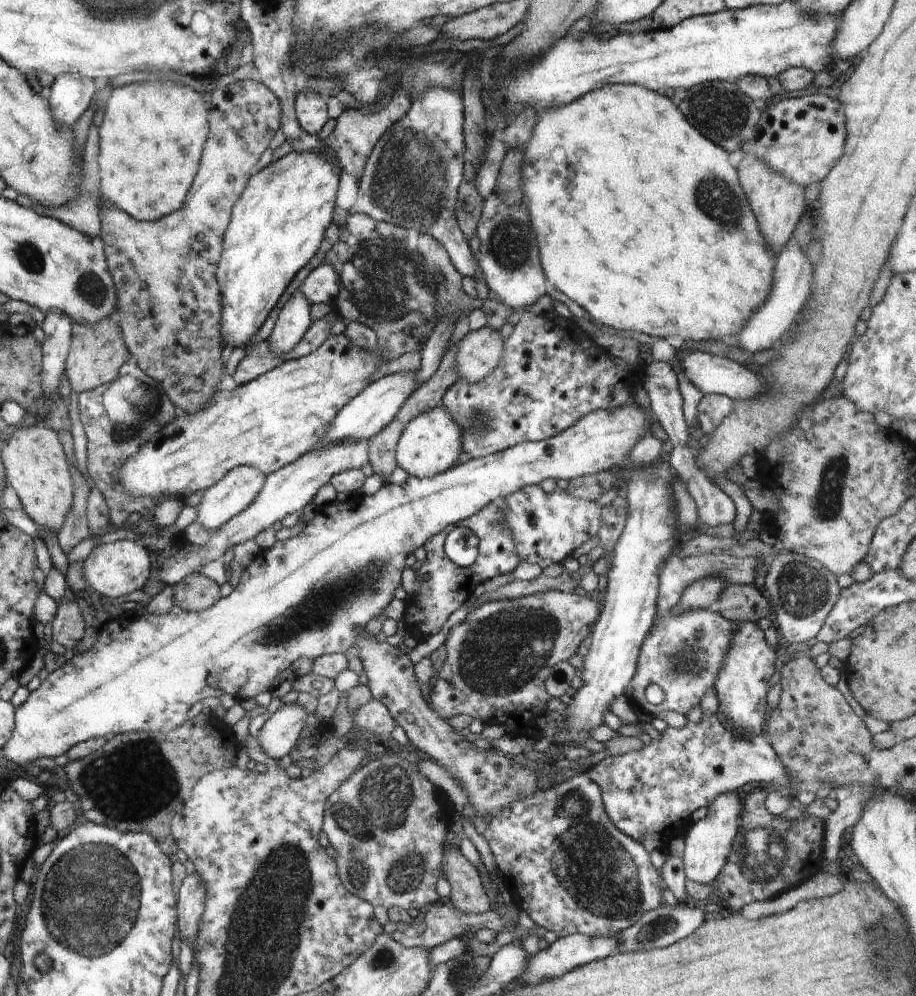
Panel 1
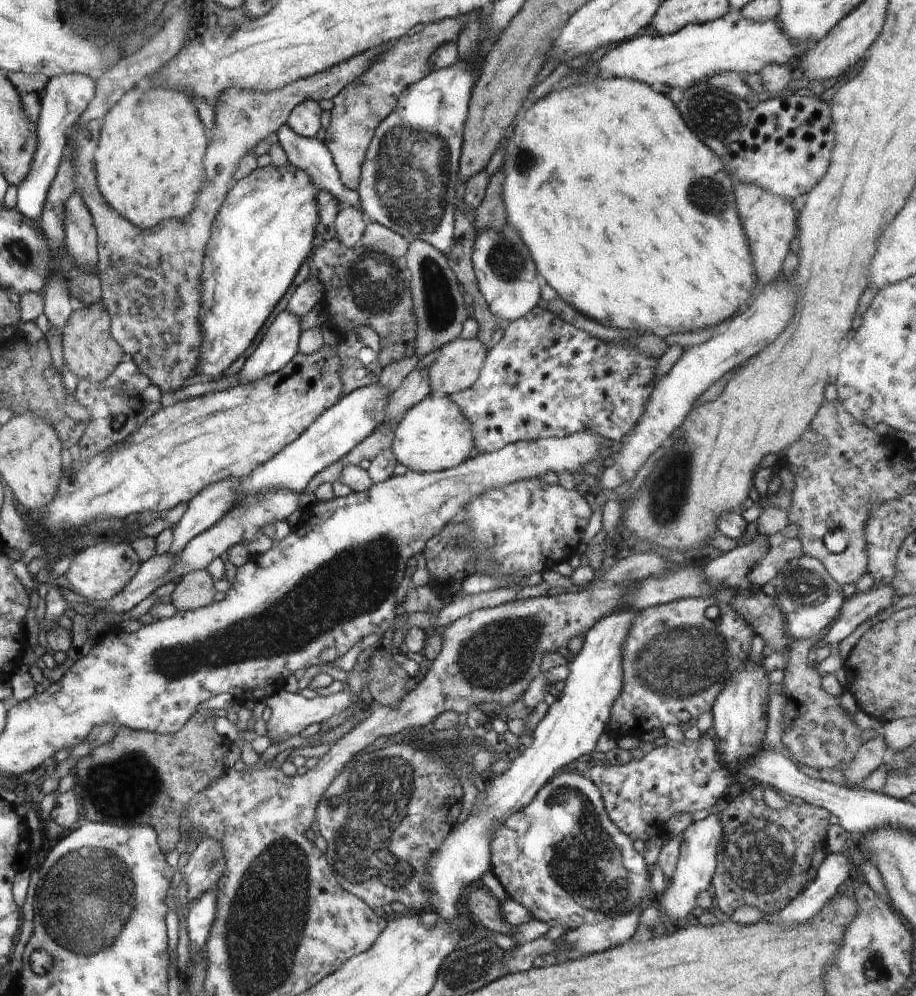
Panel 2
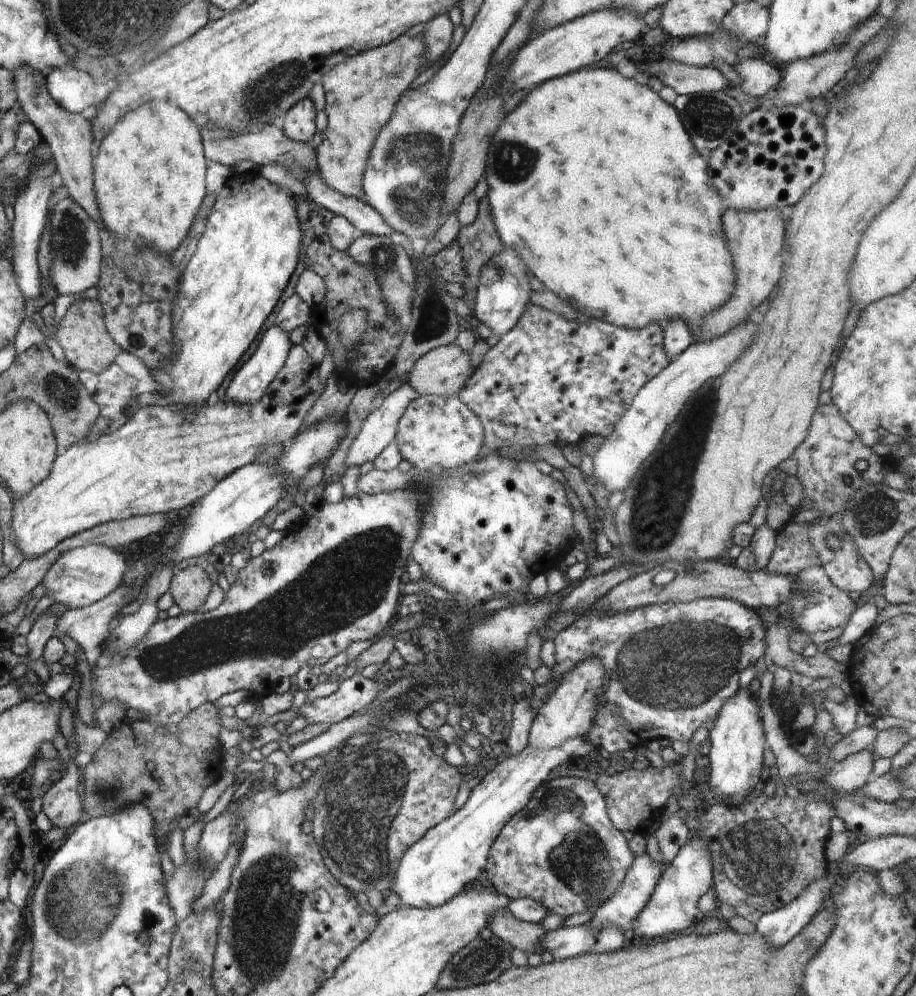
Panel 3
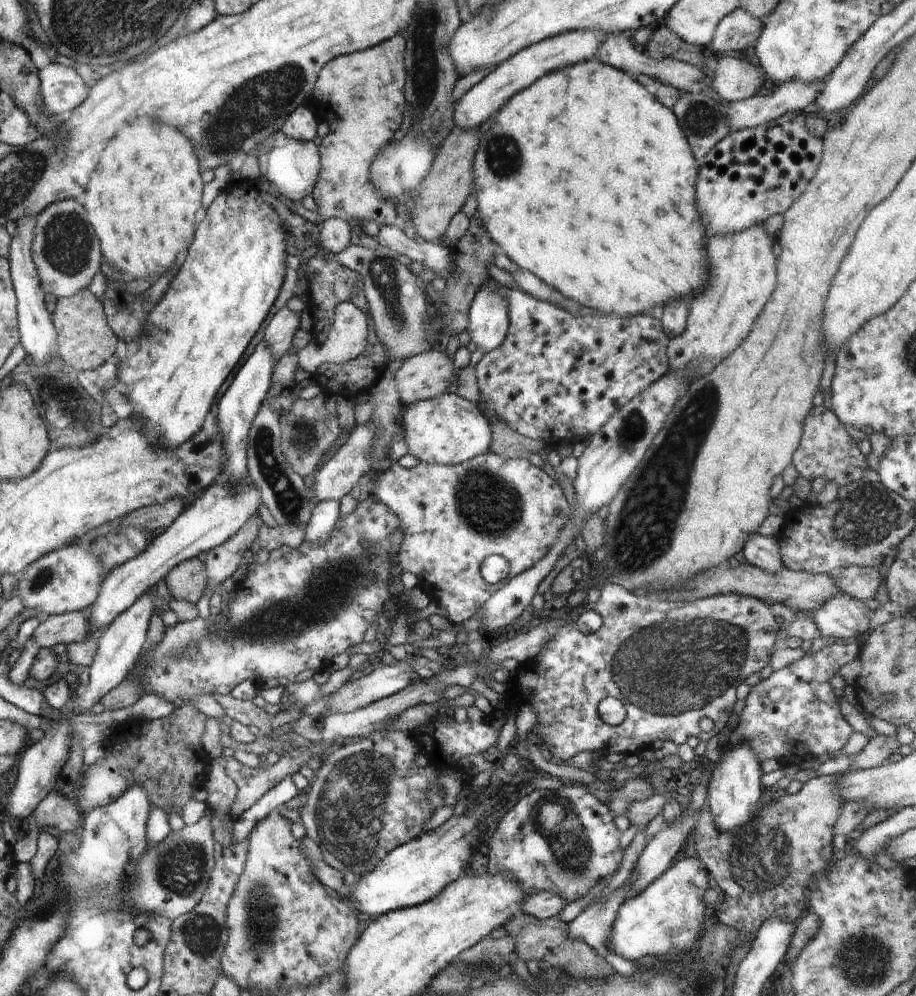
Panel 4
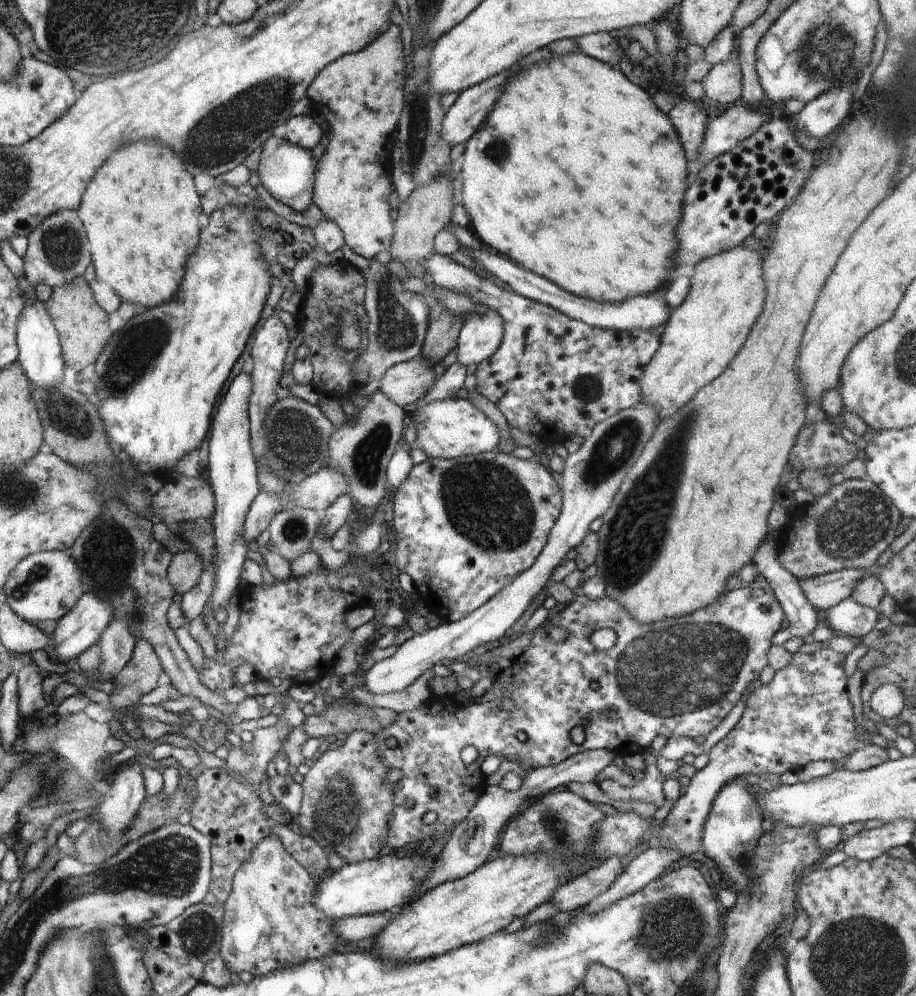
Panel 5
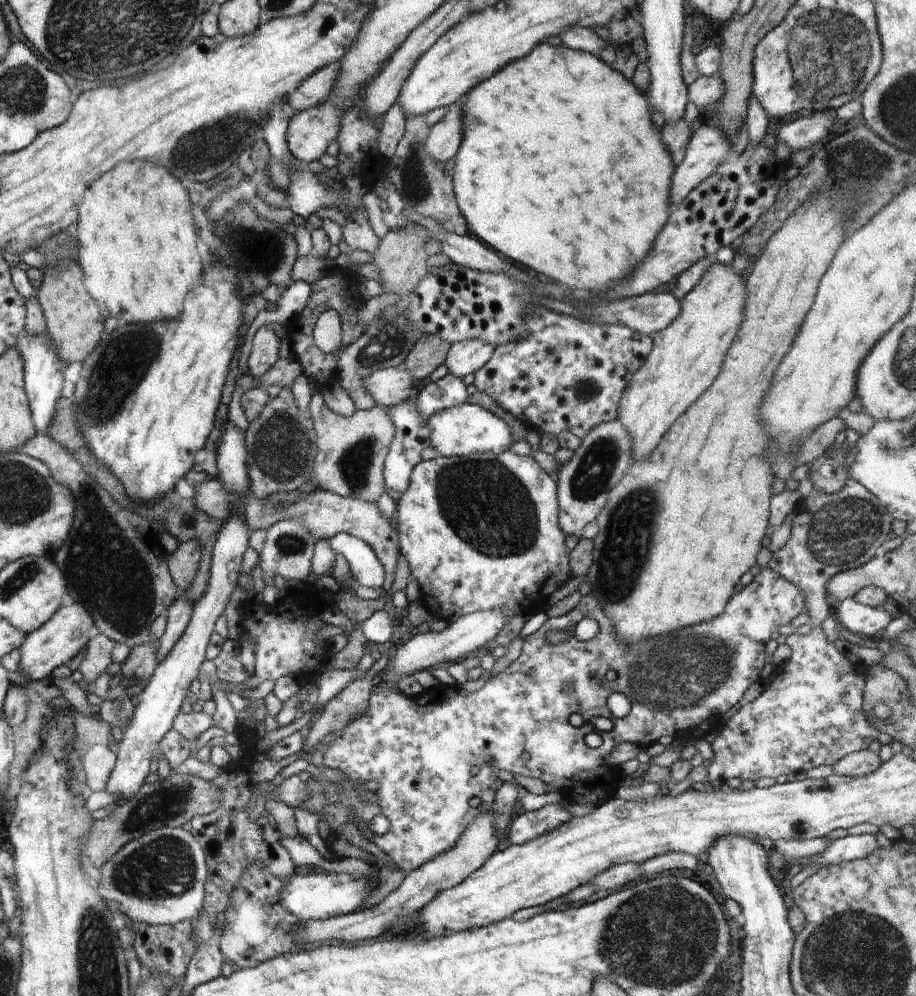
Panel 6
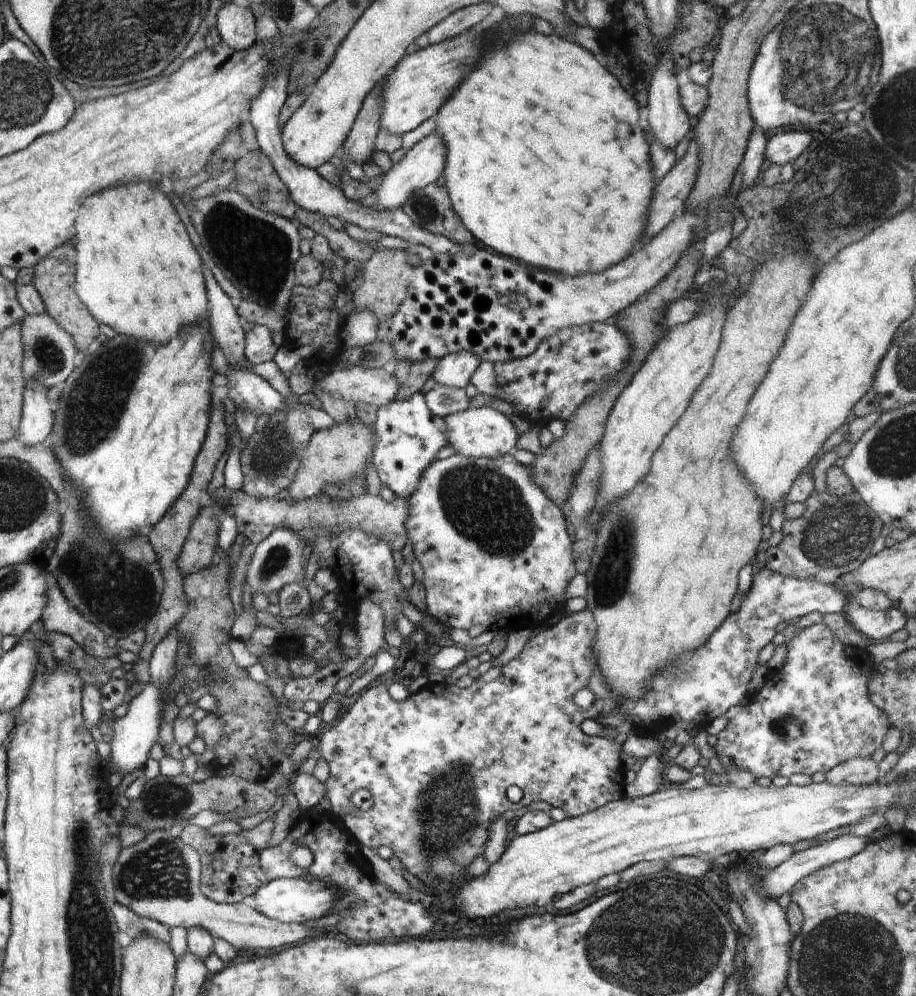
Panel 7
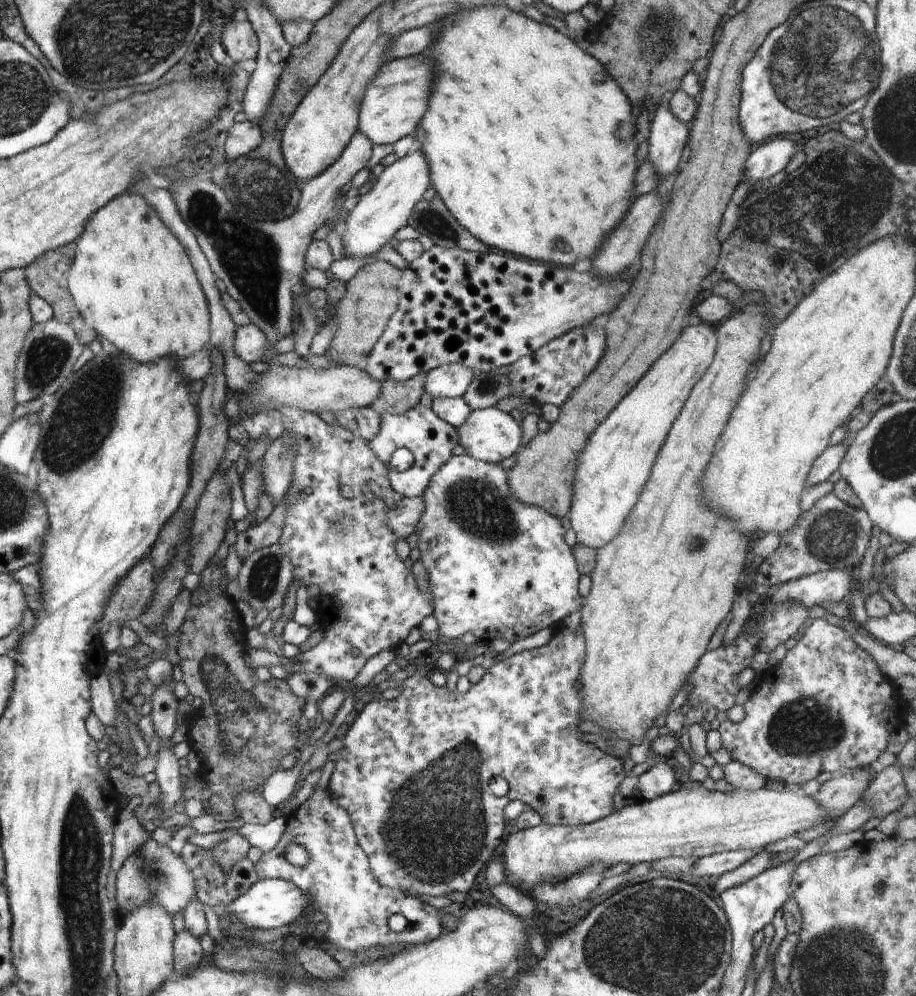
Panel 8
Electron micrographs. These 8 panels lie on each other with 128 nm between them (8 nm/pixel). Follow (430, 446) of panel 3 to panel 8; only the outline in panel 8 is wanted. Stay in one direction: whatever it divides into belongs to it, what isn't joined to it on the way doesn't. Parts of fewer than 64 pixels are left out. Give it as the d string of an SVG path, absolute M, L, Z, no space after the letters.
M488 407L474 409L471 415L457 428L458 442L466 455L487 463L501 463L520 450L522 442L522 428L508 413Z

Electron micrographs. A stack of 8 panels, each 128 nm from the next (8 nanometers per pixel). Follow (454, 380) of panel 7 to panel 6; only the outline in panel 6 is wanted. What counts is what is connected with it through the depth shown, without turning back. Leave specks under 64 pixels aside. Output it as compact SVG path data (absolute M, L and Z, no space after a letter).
M465 340L454 343L447 352L445 364L450 374L470 380L492 358L495 346L481 340Z

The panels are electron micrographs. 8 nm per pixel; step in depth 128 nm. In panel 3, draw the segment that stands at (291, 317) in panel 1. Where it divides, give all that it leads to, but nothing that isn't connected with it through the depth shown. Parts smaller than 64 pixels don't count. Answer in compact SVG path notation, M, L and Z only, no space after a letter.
M274 323L262 336L262 340L260 340L260 344L258 344L254 354L250 356L250 359L247 360L236 372L234 378L232 378L224 400L236 401L242 404L257 403L284 366L292 345L294 344L290 341L289 332L281 329Z

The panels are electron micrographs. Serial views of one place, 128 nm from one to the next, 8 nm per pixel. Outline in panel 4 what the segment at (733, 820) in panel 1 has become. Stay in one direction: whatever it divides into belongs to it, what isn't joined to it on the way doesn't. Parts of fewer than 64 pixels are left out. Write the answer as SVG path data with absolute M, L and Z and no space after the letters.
M682 857L640 894L619 905L609 951L620 953L638 966L644 956L656 956L662 962L672 954L688 952L690 946L695 949L703 932L702 922L707 908L703 896L709 888L708 879L708 872L700 859Z

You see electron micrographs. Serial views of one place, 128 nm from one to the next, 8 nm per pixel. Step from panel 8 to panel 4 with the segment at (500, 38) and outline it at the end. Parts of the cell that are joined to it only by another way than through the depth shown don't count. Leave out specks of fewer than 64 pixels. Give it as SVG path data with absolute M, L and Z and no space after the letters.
M599 59L582 61L574 66L550 72L536 80L530 88L522 90L518 96L510 98L498 111L496 121L482 135L473 160L473 175L477 196L478 216L488 231L490 238L503 254L518 265L543 280L566 299L592 312L617 317L658 314L664 306L690 296L705 288L709 282L709 262L707 261L707 228L697 211L696 181L699 166L692 154L690 143L679 125L677 116L669 107L664 107L654 96L646 92L634 77L602 63Z

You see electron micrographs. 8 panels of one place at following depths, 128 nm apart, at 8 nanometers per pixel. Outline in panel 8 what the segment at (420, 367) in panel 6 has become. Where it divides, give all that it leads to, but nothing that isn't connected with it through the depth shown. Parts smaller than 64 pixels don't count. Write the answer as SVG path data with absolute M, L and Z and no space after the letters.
M419 372L404 382L385 380L382 384L381 395L370 407L380 416L384 413L402 414L406 412L420 403L420 397L425 392L426 377L427 373Z

